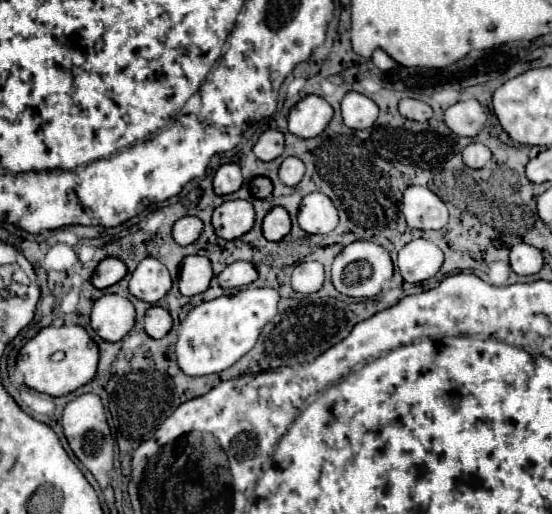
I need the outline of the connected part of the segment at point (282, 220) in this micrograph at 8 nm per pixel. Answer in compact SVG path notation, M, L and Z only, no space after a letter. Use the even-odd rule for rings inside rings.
M274 207L266 217L264 217L264 223L262 223L262 231L264 231L264 237L268 241L280 241L284 239L288 233L290 233L290 215L284 207Z

